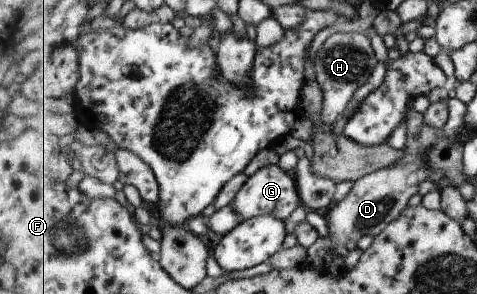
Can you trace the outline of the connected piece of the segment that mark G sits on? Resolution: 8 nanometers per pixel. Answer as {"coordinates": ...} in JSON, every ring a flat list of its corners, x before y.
{"coordinates":[[271,164,261,167,248,178,247,183,243,185,235,197,233,209,243,219,243,222,247,219,271,214,286,221,299,205,303,204,296,180,291,179,278,164]]}

